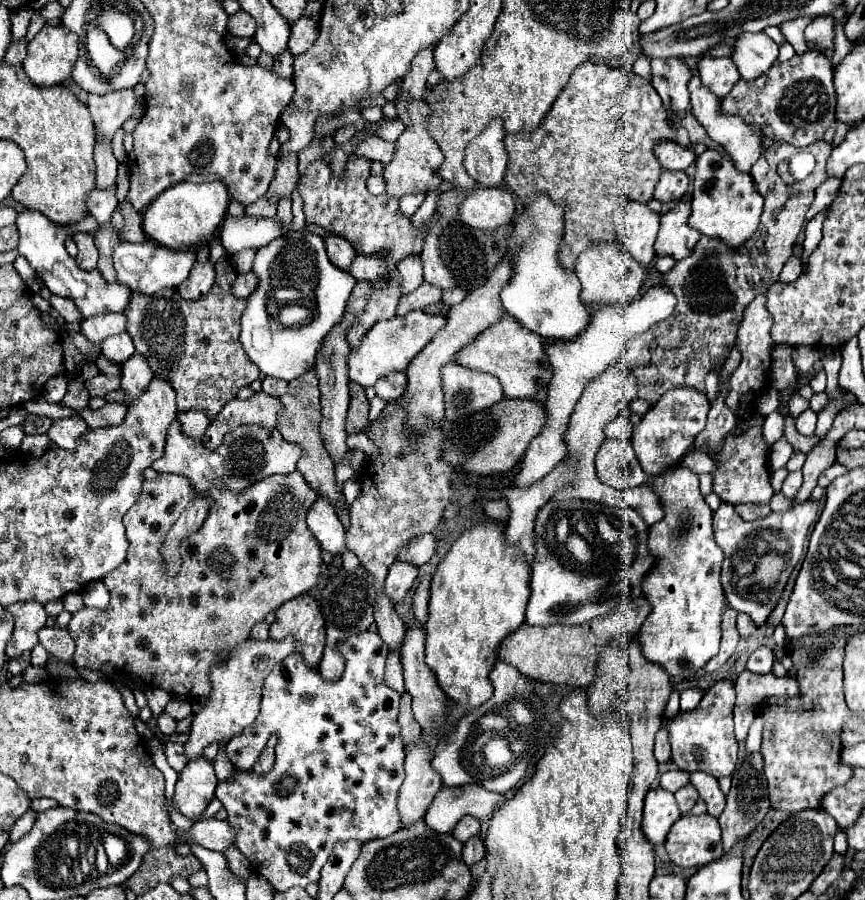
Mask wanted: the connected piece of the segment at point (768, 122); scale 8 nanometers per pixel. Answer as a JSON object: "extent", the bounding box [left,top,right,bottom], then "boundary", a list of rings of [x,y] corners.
{"extent":[722,52,834,148],"boundary":[[[806,52],[786,62],[776,60],[768,72],[756,80],[738,80],[734,90],[722,98],[722,108],[730,114],[746,116],[752,126],[764,130],[764,138],[788,142],[804,148],[822,140],[826,128],[834,124],[834,82],[830,60],[818,52]]]}

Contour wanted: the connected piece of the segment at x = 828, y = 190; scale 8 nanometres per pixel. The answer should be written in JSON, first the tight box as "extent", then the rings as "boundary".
{"extent":[806,178,840,220],"boundary":[[[828,178],[824,184],[820,184],[816,188],[816,200],[810,206],[810,210],[806,214],[806,220],[812,220],[820,210],[824,210],[824,208],[830,206],[830,202],[834,200],[834,194],[838,192],[838,186],[840,186],[838,178]]]}

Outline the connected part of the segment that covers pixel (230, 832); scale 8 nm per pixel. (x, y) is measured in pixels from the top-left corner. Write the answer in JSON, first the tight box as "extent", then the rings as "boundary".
{"extent":[176,818,236,852],"boundary":[[[206,818],[206,820],[198,820],[192,824],[190,836],[186,836],[184,832],[178,832],[176,844],[188,842],[188,838],[190,838],[208,850],[224,852],[234,844],[234,836],[236,836],[236,830],[226,820]]]}

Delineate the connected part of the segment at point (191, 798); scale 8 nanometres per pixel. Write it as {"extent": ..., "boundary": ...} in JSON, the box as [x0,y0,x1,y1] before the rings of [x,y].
{"extent":[172,758,218,820],"boundary":[[[198,758],[194,762],[188,762],[186,768],[178,774],[172,806],[186,818],[194,820],[214,798],[216,784],[218,782],[210,760]]]}

